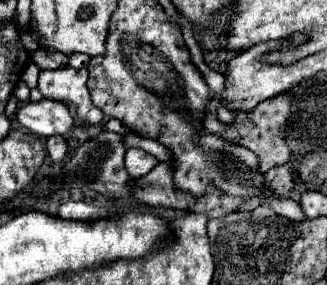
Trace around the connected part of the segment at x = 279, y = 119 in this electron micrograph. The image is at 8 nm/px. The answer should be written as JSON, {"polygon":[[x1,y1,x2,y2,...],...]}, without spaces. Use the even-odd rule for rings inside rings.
{"polygon":[[283,93,283,95,273,97,273,99,265,99,255,109,237,113,235,121,231,125,227,125,225,133,221,133,221,137,225,141,229,141,229,143,235,143,235,145,251,149,259,159,257,171,259,173,267,173,271,167,285,165,289,161,289,157,291,157,291,151,287,149,285,135,283,135,285,133,283,127,287,125,287,117,291,113,289,107,291,107,291,93]]}

